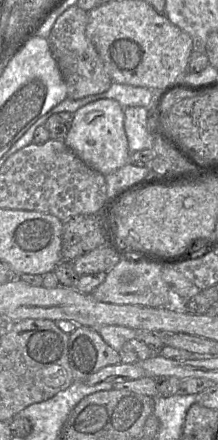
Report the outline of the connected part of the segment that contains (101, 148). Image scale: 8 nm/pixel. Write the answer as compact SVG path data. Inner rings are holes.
M113 99L91 102L75 113L64 139L65 145L87 166L107 176L129 163L130 152L124 129L124 108Z

